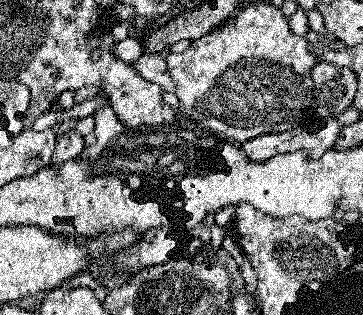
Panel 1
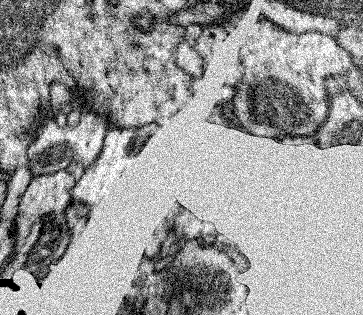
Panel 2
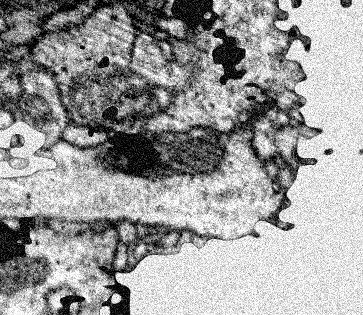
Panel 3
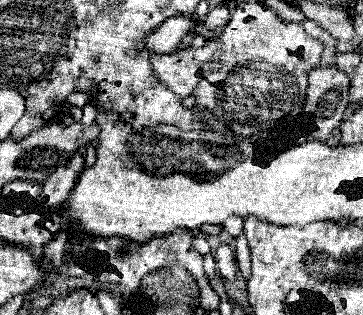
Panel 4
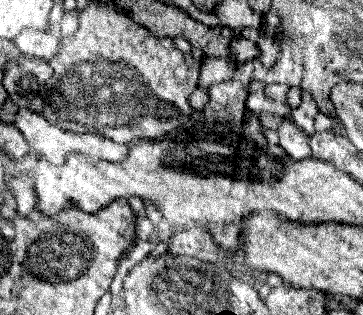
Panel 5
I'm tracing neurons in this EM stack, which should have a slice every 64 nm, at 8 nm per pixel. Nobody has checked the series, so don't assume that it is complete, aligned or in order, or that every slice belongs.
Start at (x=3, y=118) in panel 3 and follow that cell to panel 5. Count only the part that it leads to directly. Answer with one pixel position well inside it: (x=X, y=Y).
(x=9, y=137)

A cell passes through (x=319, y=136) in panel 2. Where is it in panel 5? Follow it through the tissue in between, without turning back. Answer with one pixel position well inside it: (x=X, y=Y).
(x=25, y=80)

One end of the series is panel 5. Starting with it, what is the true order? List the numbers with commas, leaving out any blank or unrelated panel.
5, 1, 4, 3, 2

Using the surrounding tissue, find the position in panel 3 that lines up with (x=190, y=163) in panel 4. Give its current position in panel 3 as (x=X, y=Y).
(x=172, y=163)

